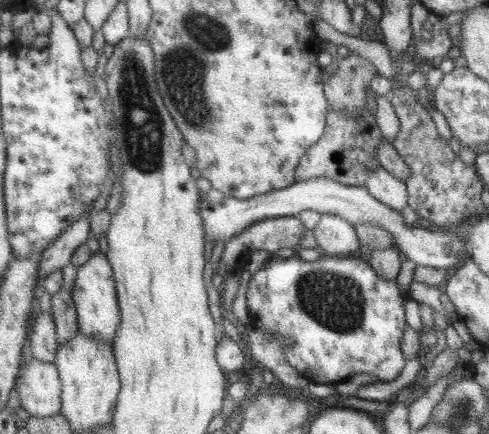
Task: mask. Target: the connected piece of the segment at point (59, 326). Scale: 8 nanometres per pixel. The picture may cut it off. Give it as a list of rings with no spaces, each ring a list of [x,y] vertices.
[[[61,287],[51,296],[51,315],[57,344],[69,341],[77,333],[76,311],[71,293]]]

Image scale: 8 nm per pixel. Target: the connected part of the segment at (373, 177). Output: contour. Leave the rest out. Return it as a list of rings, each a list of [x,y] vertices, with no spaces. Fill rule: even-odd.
[[[380,166],[369,173],[365,179],[364,187],[375,200],[386,204],[397,212],[401,212],[401,209],[407,204],[405,183],[395,179]]]

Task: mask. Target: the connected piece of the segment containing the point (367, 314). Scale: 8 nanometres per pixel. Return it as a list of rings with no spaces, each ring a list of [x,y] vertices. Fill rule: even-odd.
[[[325,255],[325,258],[315,262],[299,258],[269,260],[255,275],[250,276],[245,295],[249,324],[265,333],[277,333],[290,340],[290,344],[283,348],[285,360],[308,382],[336,385],[358,373],[371,374],[378,381],[390,382],[403,370],[406,360],[399,344],[406,328],[406,296],[399,293],[396,280],[380,278],[368,262],[357,255]]]

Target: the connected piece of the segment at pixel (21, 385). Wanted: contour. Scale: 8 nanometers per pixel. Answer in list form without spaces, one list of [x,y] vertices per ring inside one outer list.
[[[31,356],[20,368],[14,390],[20,407],[31,416],[49,417],[60,412],[60,381],[52,362],[41,362]]]

